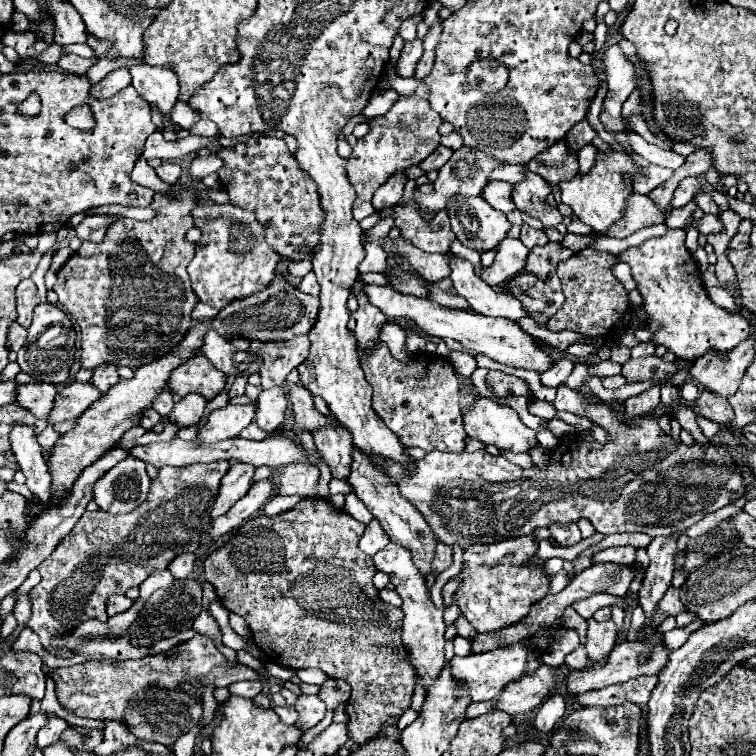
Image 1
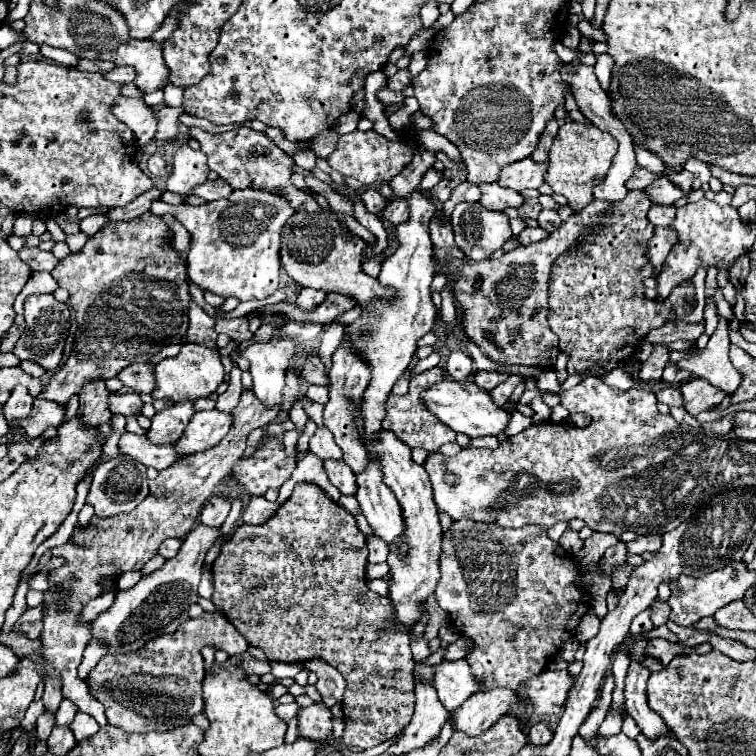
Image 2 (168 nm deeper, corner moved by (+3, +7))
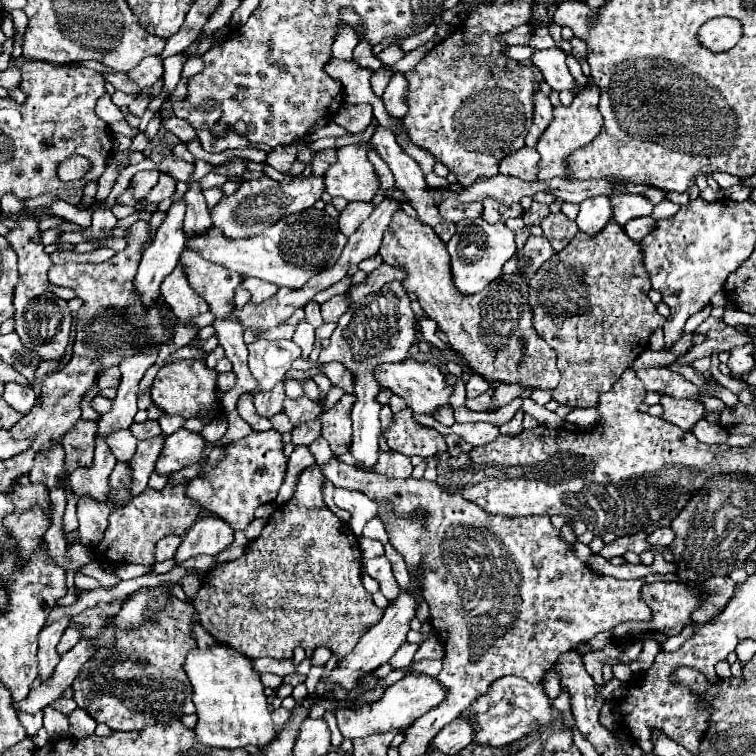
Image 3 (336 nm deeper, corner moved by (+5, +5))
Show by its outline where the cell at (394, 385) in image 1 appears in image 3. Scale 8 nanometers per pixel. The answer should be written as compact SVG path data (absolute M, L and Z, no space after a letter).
M404 407L392 415L392 423L384 431L386 443L406 457L420 455L432 457L438 451L446 451L444 435L438 433L434 427L426 427L414 419L414 411Z

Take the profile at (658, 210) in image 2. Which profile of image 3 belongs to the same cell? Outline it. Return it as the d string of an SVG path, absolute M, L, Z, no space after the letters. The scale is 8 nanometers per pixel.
M642 217L642 219L632 219L630 223L624 225L626 227L626 233L634 239L644 239L654 227L656 227L656 219L654 217Z

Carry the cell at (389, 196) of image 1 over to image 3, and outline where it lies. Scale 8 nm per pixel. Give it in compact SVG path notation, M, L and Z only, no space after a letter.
M362 201L348 203L348 207L340 213L340 219L338 219L338 225L342 227L344 235L350 237L362 225L362 221L372 213L372 209L374 209L372 203L362 203Z

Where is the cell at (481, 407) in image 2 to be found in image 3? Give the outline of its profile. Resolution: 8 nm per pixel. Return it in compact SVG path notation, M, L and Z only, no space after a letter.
M406 359L406 363L386 363L378 367L378 379L382 379L384 387L390 387L396 395L400 395L406 405L420 415L436 415L438 409L450 407L450 397L454 393L454 387L446 383L446 377L440 373L440 369L432 363L420 363L414 359Z

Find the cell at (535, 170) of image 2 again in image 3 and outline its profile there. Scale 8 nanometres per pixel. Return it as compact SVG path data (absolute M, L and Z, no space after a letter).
M522 147L522 151L516 151L514 155L508 155L506 159L502 159L500 173L520 177L524 181L536 181L538 179L536 177L538 175L538 161L540 161L540 155L536 149Z

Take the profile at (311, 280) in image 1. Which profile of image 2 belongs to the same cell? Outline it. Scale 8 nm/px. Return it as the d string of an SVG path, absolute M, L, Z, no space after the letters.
M302 289L296 297L296 305L306 309L306 311L314 311L322 301L324 301L326 293L320 293L320 291L314 291L314 289Z

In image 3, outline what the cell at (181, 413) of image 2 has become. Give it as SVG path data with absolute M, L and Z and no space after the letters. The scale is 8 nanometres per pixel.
M158 435L152 439L142 439L138 441L138 451L134 455L134 459L130 461L130 467L134 471L134 495L142 493L144 487L148 485L148 477L156 467L156 461L162 453L162 445L164 445L166 435Z

